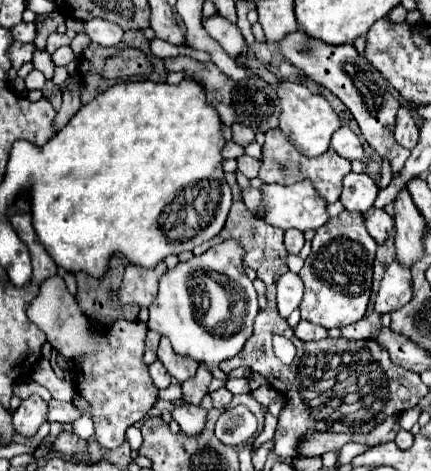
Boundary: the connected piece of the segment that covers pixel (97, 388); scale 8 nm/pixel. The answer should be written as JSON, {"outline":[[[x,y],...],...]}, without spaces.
{"outline":[[[60,276],[42,282],[40,292],[30,302],[26,314],[64,358],[74,360],[76,392],[90,404],[96,440],[104,448],[118,448],[124,442],[126,428],[144,420],[157,401],[158,388],[144,364],[148,326],[140,320],[118,320],[106,334],[94,334],[90,322],[86,322],[86,314],[78,310],[78,300],[66,290],[66,282]]]}

